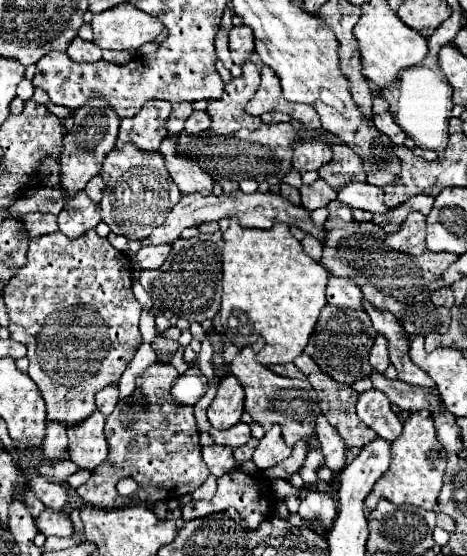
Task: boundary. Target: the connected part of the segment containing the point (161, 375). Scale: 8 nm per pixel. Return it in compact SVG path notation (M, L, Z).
M152 363L138 379L136 383L140 389L144 389L144 395L148 397L148 417L144 413L138 413L138 409L122 409L122 403L130 405L130 399L120 401L118 409L112 411L110 417L106 417L106 439L110 445L110 455L100 469L92 471L92 477L88 483L76 489L76 493L90 505L102 507L102 509L120 509L128 503L126 497L118 495L116 483L122 477L134 477L140 485L138 493L130 499L146 505L154 505L156 501L168 501L182 497L186 493L192 493L198 485L202 485L210 469L202 459L202 447L198 441L198 427L194 421L194 409L188 405L180 405L172 399L170 387L172 381L176 381L178 371L172 365L164 363Z

